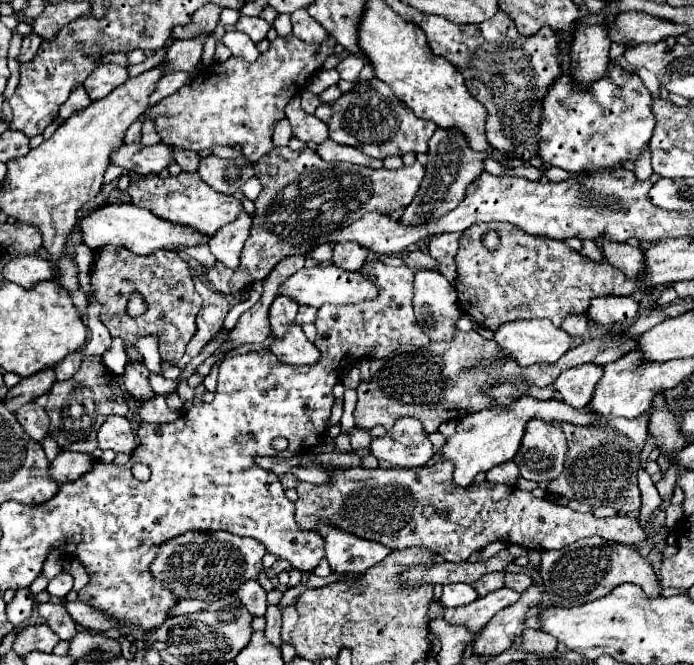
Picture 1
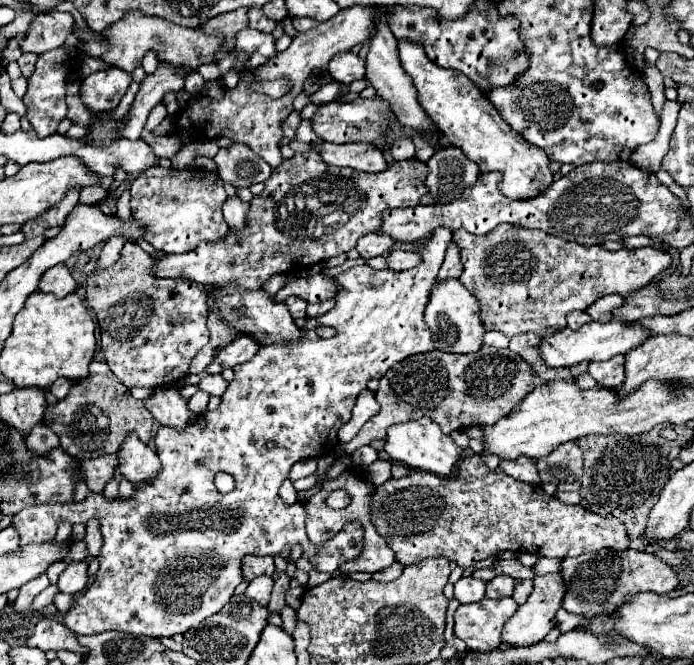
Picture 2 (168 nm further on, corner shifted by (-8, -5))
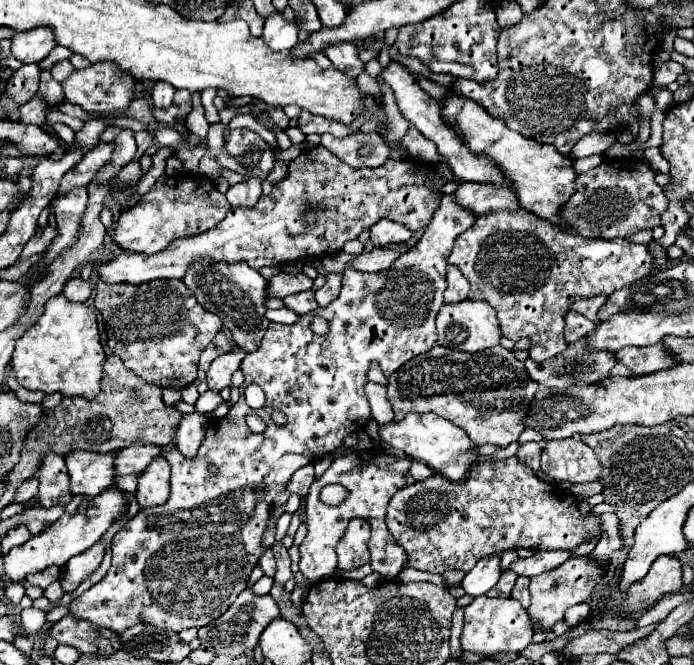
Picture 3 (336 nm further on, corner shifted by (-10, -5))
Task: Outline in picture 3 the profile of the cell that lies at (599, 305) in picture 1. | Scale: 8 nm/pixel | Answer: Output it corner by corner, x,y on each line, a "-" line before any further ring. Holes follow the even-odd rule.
598,295
598,297
590,297
590,299
580,299
580,301
574,301
570,305
570,309
578,311
584,317
592,319
594,323
598,323
598,309
604,305
604,301
606,301
606,295

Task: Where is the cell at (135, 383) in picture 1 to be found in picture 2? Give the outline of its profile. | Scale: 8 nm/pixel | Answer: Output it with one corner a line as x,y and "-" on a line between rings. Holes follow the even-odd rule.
156,387
154,393
144,399
144,407
148,407
158,423
180,431
194,421
194,413
186,407
186,401
178,395
176,387

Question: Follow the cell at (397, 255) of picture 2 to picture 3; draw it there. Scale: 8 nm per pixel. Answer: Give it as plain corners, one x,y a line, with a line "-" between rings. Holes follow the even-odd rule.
374,247
370,253
360,253
356,255
348,267
356,269
356,271
366,271
366,273
378,273
378,271
384,271
388,269
394,259
398,259
398,251
392,251
392,249
382,249
382,247

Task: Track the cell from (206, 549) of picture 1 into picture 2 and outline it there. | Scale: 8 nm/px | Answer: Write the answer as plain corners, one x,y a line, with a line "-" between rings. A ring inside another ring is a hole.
246,555
242,559
242,579
252,581
260,575
274,575
274,557

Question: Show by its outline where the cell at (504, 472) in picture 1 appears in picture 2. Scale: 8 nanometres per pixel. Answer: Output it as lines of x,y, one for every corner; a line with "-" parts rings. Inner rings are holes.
516,459
516,461
500,461
500,469
504,473
508,473
510,477
524,481
524,483
532,483
532,485
540,485
540,477
536,471
536,465
532,459

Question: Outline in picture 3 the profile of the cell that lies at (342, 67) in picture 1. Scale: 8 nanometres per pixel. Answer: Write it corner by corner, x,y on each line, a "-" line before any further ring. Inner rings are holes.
336,43
334,47
326,47
326,51
322,53
332,61
334,67
338,67
340,71
346,71
346,75
358,77
364,67
354,43

